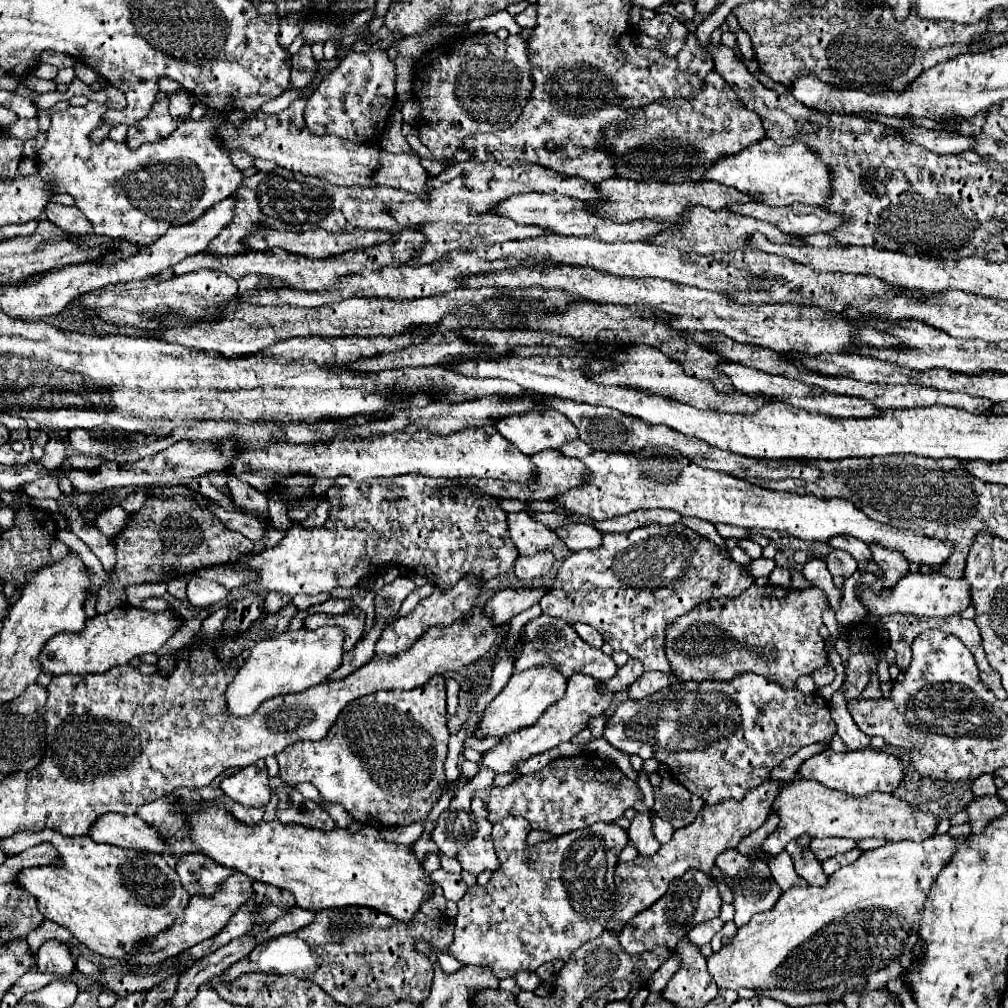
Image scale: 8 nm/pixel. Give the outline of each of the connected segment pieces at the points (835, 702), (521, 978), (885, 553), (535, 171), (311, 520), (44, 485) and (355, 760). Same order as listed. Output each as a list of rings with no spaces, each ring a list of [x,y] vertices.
[[[836,690],[834,696],[830,698],[828,702],[830,706],[830,714],[832,714],[832,720],[836,722],[836,728],[838,728],[838,734],[840,738],[844,740],[844,744],[848,746],[848,750],[864,750],[870,746],[870,738],[858,730],[856,722],[852,720],[848,708],[846,708],[846,698],[844,698],[844,690]]]
[[[520,970],[520,974],[514,976],[516,984],[522,988],[522,990],[536,990],[538,984],[540,984],[540,978],[536,972],[526,972],[526,970]]]
[[[868,546],[872,550],[872,558],[884,572],[884,588],[894,586],[906,572],[908,560],[898,550],[884,550],[884,546]]]
[[[466,160],[454,166],[448,166],[442,174],[430,176],[426,194],[428,200],[412,200],[412,202],[388,202],[392,206],[392,218],[400,222],[400,226],[412,224],[426,224],[426,222],[456,222],[456,224],[470,224],[474,216],[490,212],[494,204],[524,192],[550,192],[550,194],[564,194],[576,200],[598,200],[596,186],[586,182],[584,178],[568,178],[564,174],[552,172],[542,166],[532,166],[524,162],[480,162],[480,160]]]
[[[322,500],[318,504],[318,508],[302,522],[302,526],[306,528],[314,528],[314,526],[322,526],[326,520],[328,520],[328,512],[330,512],[330,504],[326,500]]]
[[[40,480],[40,482],[32,482],[32,484],[26,484],[24,486],[24,492],[30,496],[30,498],[60,498],[62,492],[58,488],[58,482],[56,480]]]
[[[436,674],[424,686],[408,692],[376,692],[372,696],[362,696],[352,704],[358,704],[358,712],[346,708],[324,740],[296,742],[296,746],[288,746],[288,750],[276,754],[280,764],[280,778],[286,784],[314,784],[324,800],[342,804],[354,820],[368,826],[406,826],[426,818],[426,814],[440,798],[440,786],[446,782],[444,760],[450,732],[446,726],[444,676]]]

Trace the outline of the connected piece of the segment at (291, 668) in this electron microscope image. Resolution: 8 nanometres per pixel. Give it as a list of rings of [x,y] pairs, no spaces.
[[[322,626],[316,630],[300,628],[294,632],[284,632],[276,640],[262,640],[252,648],[252,654],[246,658],[244,666],[226,690],[228,710],[232,716],[248,716],[272,696],[302,692],[322,684],[340,666],[342,656],[344,630],[340,630],[340,626]]]

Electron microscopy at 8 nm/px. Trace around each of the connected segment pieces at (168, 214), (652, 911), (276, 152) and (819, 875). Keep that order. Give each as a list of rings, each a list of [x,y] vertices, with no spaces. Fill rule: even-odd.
[[[88,102],[86,106],[70,106],[68,110],[54,112],[46,132],[46,144],[40,150],[38,160],[40,176],[52,186],[56,194],[70,194],[76,200],[76,206],[92,222],[94,234],[106,234],[114,240],[122,238],[134,244],[152,244],[156,238],[164,236],[168,228],[200,218],[208,208],[234,194],[244,180],[242,170],[232,166],[230,150],[224,150],[224,146],[212,138],[212,130],[224,122],[220,114],[204,116],[200,120],[186,118],[168,138],[132,150],[126,142],[116,142],[110,138],[104,138],[104,142],[94,142],[90,138],[92,130],[102,126],[102,116],[106,110],[108,108],[98,102]]]
[[[688,870],[682,878],[676,878],[670,884],[670,890],[658,902],[654,902],[648,910],[642,910],[640,914],[636,914],[636,918],[632,918],[620,930],[620,944],[632,956],[652,950],[654,946],[668,946],[670,950],[674,950],[676,944],[680,942],[680,938],[686,936],[688,926],[702,924],[710,918],[718,918],[720,904],[722,904],[722,900],[720,900],[714,880],[704,872]]]
[[[303,97],[292,102],[280,114],[260,112],[260,116],[256,114],[246,118],[242,128],[232,128],[230,124],[224,124],[218,130],[218,134],[228,148],[240,148],[252,154],[254,158],[272,160],[278,166],[288,168],[292,172],[324,178],[326,182],[336,186],[372,186],[370,174],[376,170],[378,164],[378,148],[368,144],[348,142],[334,134],[326,134],[326,136],[312,134],[304,124],[306,103],[307,99]]]
[[[792,840],[786,846],[786,852],[792,856],[792,862],[794,862],[798,876],[802,876],[808,884],[814,884],[814,886],[826,884],[826,874],[822,872],[820,862],[814,858],[814,854],[808,848],[802,848],[802,846],[798,846],[796,840]]]

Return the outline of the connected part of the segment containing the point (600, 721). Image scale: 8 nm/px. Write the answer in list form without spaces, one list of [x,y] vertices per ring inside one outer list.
[[[602,714],[602,716],[592,716],[590,718],[590,724],[588,724],[588,730],[592,732],[594,738],[604,738],[604,722],[608,718]]]

